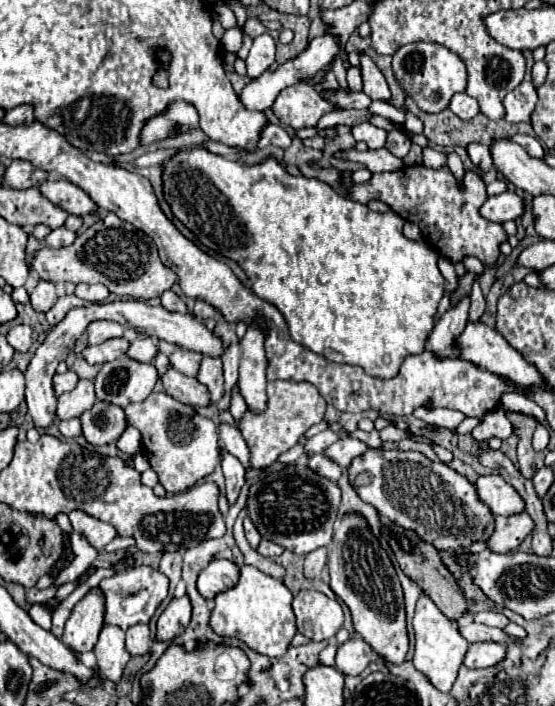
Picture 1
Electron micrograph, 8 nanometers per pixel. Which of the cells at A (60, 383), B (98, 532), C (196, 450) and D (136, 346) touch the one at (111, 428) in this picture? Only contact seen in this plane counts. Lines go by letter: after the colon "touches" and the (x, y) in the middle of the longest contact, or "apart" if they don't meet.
A: apart
B: apart
C: touches (125, 416)
D: apart

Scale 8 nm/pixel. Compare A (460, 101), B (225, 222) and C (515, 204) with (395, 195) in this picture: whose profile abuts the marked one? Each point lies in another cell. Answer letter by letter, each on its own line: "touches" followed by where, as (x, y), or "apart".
A: apart
B: touches (352, 199)
C: touches (484, 217)

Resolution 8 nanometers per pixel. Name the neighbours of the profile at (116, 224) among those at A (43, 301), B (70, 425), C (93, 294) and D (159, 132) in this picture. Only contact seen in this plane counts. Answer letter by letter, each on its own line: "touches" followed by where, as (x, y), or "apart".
A: touches (47, 280)
B: apart
C: touches (95, 283)
D: apart

